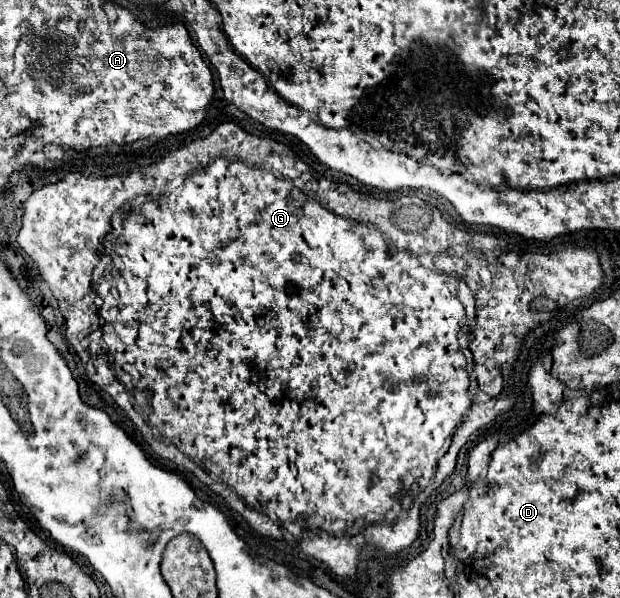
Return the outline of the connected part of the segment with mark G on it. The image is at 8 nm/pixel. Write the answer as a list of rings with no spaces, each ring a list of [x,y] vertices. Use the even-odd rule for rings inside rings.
[[[224,122],[224,123],[220,123],[220,124],[219,124],[219,125],[218,125],[218,126],[217,126],[217,127],[216,127],[216,129],[215,129],[215,130],[214,130],[214,131],[213,131],[213,132],[212,132],[212,133],[211,133],[211,134],[209,134],[209,135],[208,135],[208,136],[207,136],[207,137],[205,137],[205,138],[203,138],[203,139],[201,139],[201,142],[202,142],[202,143],[199,143],[199,144],[198,144],[198,148],[200,148],[200,150],[199,150],[199,149],[198,149],[198,151],[200,151],[200,153],[202,153],[202,155],[201,155],[201,156],[183,156],[183,147],[181,147],[181,148],[177,148],[177,149],[173,149],[173,150],[171,150],[171,151],[169,151],[169,152],[168,152],[168,153],[167,153],[167,154],[166,154],[166,155],[165,155],[165,156],[164,156],[164,157],[162,157],[162,158],[160,158],[160,160],[159,160],[159,161],[158,161],[158,160],[156,160],[156,162],[155,162],[155,163],[153,163],[153,164],[151,164],[151,165],[149,165],[149,166],[147,166],[147,167],[144,167],[144,168],[140,168],[140,169],[136,169],[136,170],[133,170],[133,171],[131,171],[131,172],[130,172],[130,173],[128,173],[128,174],[124,174],[124,176],[122,176],[122,174],[116,174],[116,176],[108,176],[108,178],[106,178],[106,176],[100,176],[100,178],[96,178],[96,176],[86,176],[86,174],[82,174],[82,172],[70,172],[70,174],[66,174],[66,178],[64,178],[64,180],[60,180],[60,182],[54,182],[54,184],[48,184],[48,186],[42,186],[42,188],[38,188],[38,190],[34,190],[34,192],[32,192],[32,194],[30,194],[30,196],[28,196],[28,200],[26,200],[26,202],[24,202],[24,216],[22,216],[22,228],[20,228],[20,232],[18,232],[18,244],[20,244],[20,246],[22,246],[22,248],[24,248],[24,250],[26,250],[26,254],[28,254],[28,256],[30,256],[30,258],[32,258],[32,260],[34,260],[34,262],[36,262],[36,264],[40,264],[40,274],[42,274],[42,278],[44,278],[44,282],[46,282],[46,284],[48,284],[48,286],[50,286],[50,290],[52,290],[52,294],[54,294],[54,296],[56,296],[56,298],[58,298],[58,304],[60,304],[60,310],[62,310],[62,314],[64,314],[64,318],[66,318],[66,340],[68,340],[68,342],[70,342],[70,344],[72,344],[72,346],[74,346],[74,350],[76,350],[76,352],[78,352],[78,354],[80,354],[80,356],[82,356],[82,360],[84,360],[84,364],[86,364],[86,362],[88,362],[88,360],[90,360],[90,358],[88,358],[88,354],[90,354],[90,352],[88,352],[88,350],[86,350],[86,348],[82,348],[82,340],[84,340],[84,338],[86,338],[86,336],[88,336],[88,334],[90,334],[90,332],[94,332],[94,330],[98,330],[98,328],[100,328],[100,318],[102,318],[102,340],[104,340],[104,344],[106,344],[106,348],[108,348],[108,352],[110,352],[110,356],[112,356],[112,368],[114,368],[114,372],[116,372],[116,376],[114,376],[114,372],[112,372],[112,370],[110,370],[110,364],[108,364],[108,362],[106,362],[106,360],[104,360],[104,356],[102,356],[102,360],[96,360],[96,362],[94,362],[94,374],[88,374],[88,376],[94,376],[94,378],[92,378],[92,380],[94,380],[94,382],[96,382],[96,384],[98,384],[98,386],[100,386],[100,388],[102,388],[102,390],[104,390],[104,392],[108,392],[108,394],[110,394],[110,396],[112,396],[112,398],[114,398],[114,400],[116,400],[116,402],[118,402],[118,404],[126,404],[126,402],[130,402],[130,394],[132,394],[132,392],[134,392],[134,400],[136,400],[136,404],[138,404],[138,406],[140,406],[140,408],[142,408],[142,412],[144,412],[144,414],[145,414],[145,416],[146,416],[146,419],[147,419],[147,420],[148,420],[148,422],[149,422],[149,423],[150,423],[150,425],[151,425],[151,426],[152,426],[152,427],[154,427],[154,428],[158,428],[158,432],[160,432],[160,434],[162,434],[162,438],[164,438],[164,440],[168,440],[168,442],[170,442],[170,444],[174,444],[174,446],[170,446],[170,444],[164,444],[164,442],[160,442],[160,440],[156,440],[156,438],[152,438],[152,442],[148,442],[148,444],[150,444],[150,446],[152,446],[152,448],[154,448],[154,450],[156,450],[156,454],[160,454],[160,456],[162,456],[162,458],[166,458],[166,460],[170,460],[170,462],[174,462],[174,464],[178,464],[178,466],[184,466],[184,468],[188,468],[188,458],[191,458],[191,460],[192,460],[192,461],[193,461],[193,462],[195,462],[195,463],[196,463],[196,464],[197,464],[197,465],[198,465],[198,466],[199,466],[199,468],[188,468],[188,470],[190,470],[190,472],[192,472],[192,474],[196,474],[196,476],[197,476],[197,477],[198,477],[198,479],[199,479],[199,480],[200,480],[200,481],[201,481],[201,482],[204,482],[204,484],[206,484],[206,486],[208,486],[208,488],[212,488],[212,490],[214,490],[214,492],[216,492],[216,494],[220,494],[220,496],[222,496],[222,498],[224,498],[224,500],[226,500],[226,502],[228,502],[228,504],[230,504],[230,508],[234,508],[234,510],[236,510],[236,512],[240,512],[240,514],[242,514],[242,516],[244,516],[244,518],[246,518],[246,520],[248,520],[248,524],[250,524],[250,526],[252,526],[252,528],[254,528],[254,530],[256,530],[256,532],[258,532],[258,534],[264,534],[264,536],[268,536],[268,538],[276,538],[276,540],[284,540],[284,542],[290,542],[290,544],[292,544],[292,542],[302,542],[302,548],[304,548],[304,546],[306,546],[306,548],[304,548],[304,552],[306,552],[306,554],[308,554],[308,556],[312,556],[312,558],[316,558],[316,560],[320,560],[320,562],[322,562],[322,564],[326,564],[326,566],[328,566],[328,568],[330,568],[330,570],[332,570],[332,572],[334,572],[334,574],[336,574],[336,576],[344,576],[344,578],[354,578],[354,576],[356,576],[356,570],[358,570],[358,554],[360,554],[360,548],[362,548],[362,546],[366,546],[366,540],[364,540],[364,536],[352,536],[352,538],[350,538],[350,536],[346,536],[346,534],[336,534],[336,533],[337,533],[337,532],[338,532],[338,531],[337,531],[337,530],[344,530],[344,528],[346,528],[346,526],[348,526],[348,524],[349,524],[349,525],[351,525],[351,524],[356,524],[356,526],[366,526],[366,524],[382,524],[382,522],[394,522],[394,520],[396,520],[396,518],[398,518],[398,516],[400,516],[400,514],[402,514],[402,512],[404,512],[404,510],[408,510],[408,508],[410,508],[410,504],[412,504],[412,500],[414,500],[414,498],[416,498],[416,496],[418,496],[418,494],[420,494],[420,492],[422,492],[422,490],[424,490],[424,488],[426,488],[426,486],[428,486],[428,484],[429,484],[429,486],[428,486],[428,487],[427,487],[427,489],[428,489],[428,490],[429,490],[429,496],[430,496],[430,494],[431,494],[431,493],[432,493],[432,492],[433,492],[433,491],[434,491],[434,490],[436,490],[436,489],[437,489],[437,488],[438,488],[438,487],[439,487],[439,486],[440,486],[440,485],[441,485],[441,484],[442,484],[442,483],[443,483],[443,481],[444,481],[444,480],[445,480],[445,478],[446,478],[446,477],[447,477],[447,476],[449,476],[449,475],[450,475],[450,474],[452,474],[452,473],[453,473],[453,472],[454,472],[454,469],[455,469],[455,466],[456,466],[456,462],[457,462],[457,457],[458,457],[458,454],[459,454],[459,452],[460,452],[460,450],[461,450],[461,448],[462,448],[462,447],[463,447],[463,446],[464,446],[464,444],[465,444],[465,443],[466,443],[466,442],[467,442],[467,441],[468,441],[468,439],[469,439],[469,437],[470,437],[470,436],[471,436],[471,434],[473,434],[473,433],[474,433],[474,432],[475,432],[475,431],[477,431],[477,430],[478,430],[478,429],[479,429],[479,428],[481,428],[481,427],[483,427],[483,426],[484,426],[484,424],[485,424],[485,422],[479,422],[479,421],[478,421],[478,420],[476,420],[476,393],[473,393],[473,394],[475,394],[475,395],[472,395],[472,393],[470,393],[470,376],[468,376],[468,372],[466,372],[466,356],[464,356],[464,354],[462,354],[462,350],[460,350],[460,340],[458,340],[458,332],[460,332],[460,330],[462,330],[462,328],[464,328],[464,326],[473,326],[473,328],[470,328],[470,331],[469,331],[469,329],[468,329],[468,330],[467,330],[467,337],[468,337],[468,334],[469,334],[469,338],[468,338],[468,339],[469,339],[469,343],[470,343],[470,350],[472,350],[472,354],[474,354],[474,374],[476,374],[476,379],[475,379],[475,384],[476,384],[476,380],[478,380],[478,388],[479,388],[479,390],[481,390],[481,391],[483,391],[483,392],[485,392],[485,393],[486,393],[486,394],[487,394],[487,395],[488,395],[488,396],[491,396],[491,397],[497,397],[497,396],[498,396],[498,395],[500,395],[500,393],[502,393],[502,392],[503,392],[503,391],[504,391],[504,392],[507,392],[507,396],[502,396],[502,398],[498,398],[498,406],[496,406],[496,412],[490,412],[490,414],[494,414],[494,416],[498,416],[498,414],[502,414],[502,412],[508,412],[508,410],[510,410],[510,408],[512,408],[512,406],[514,406],[514,396],[513,396],[513,390],[512,390],[512,388],[514,388],[514,387],[513,387],[513,386],[514,386],[514,385],[513,385],[513,384],[512,384],[512,382],[506,382],[506,372],[512,372],[512,368],[514,368],[514,362],[515,362],[515,361],[516,361],[516,359],[517,359],[517,356],[518,356],[518,353],[519,353],[519,352],[520,352],[520,346],[522,346],[522,340],[524,340],[524,336],[526,336],[526,334],[528,334],[528,332],[530,332],[530,330],[534,330],[534,328],[536,328],[536,326],[538,326],[538,324],[542,324],[542,322],[546,322],[546,320],[548,320],[548,318],[550,318],[550,314],[552,314],[552,312],[554,312],[554,310],[558,310],[558,304],[562,304],[562,306],[566,306],[566,304],[568,304],[568,302],[572,302],[572,300],[576,300],[576,298],[582,298],[582,296],[588,296],[588,294],[592,294],[592,292],[594,292],[594,290],[596,290],[596,288],[598,288],[598,286],[600,286],[600,284],[602,284],[602,280],[604,280],[604,272],[602,272],[602,268],[600,268],[600,262],[598,262],[598,254],[596,254],[596,250],[592,250],[592,248],[568,248],[568,250],[560,250],[560,252],[554,252],[554,254],[538,254],[538,252],[524,252],[524,253],[522,253],[522,254],[521,254],[521,253],[518,253],[518,252],[516,252],[516,251],[506,251],[506,250],[505,250],[505,249],[504,249],[504,248],[503,248],[503,246],[505,246],[505,247],[506,247],[506,242],[505,242],[505,240],[504,240],[504,239],[503,239],[503,238],[501,238],[501,237],[499,237],[499,236],[494,236],[494,235],[489,235],[489,234],[480,234],[480,236],[486,236],[486,240],[484,240],[484,244],[486,244],[486,246],[484,246],[484,248],[482,248],[482,252],[484,252],[484,254],[480,254],[480,252],[478,252],[478,250],[474,250],[474,248],[472,248],[472,246],[464,246],[464,244],[472,244],[472,236],[470,236],[470,234],[468,234],[468,232],[462,232],[462,230],[458,230],[458,228],[456,228],[456,226],[452,226],[452,224],[448,224],[448,222],[446,222],[446,220],[444,220],[444,216],[442,216],[442,214],[440,214],[440,212],[438,212],[438,208],[434,208],[434,206],[430,206],[430,204],[427,204],[427,203],[426,203],[426,202],[424,202],[424,201],[423,201],[423,200],[421,200],[421,199],[419,199],[419,198],[418,198],[418,197],[416,197],[416,196],[403,196],[403,197],[401,197],[401,198],[398,198],[398,200],[378,200],[378,198],[374,198],[374,196],[370,196],[370,194],[362,194],[362,192],[360,192],[360,191],[356,191],[356,190],[352,190],[352,188],[351,188],[351,186],[349,186],[349,185],[347,185],[347,184],[344,184],[344,183],[335,183],[335,182],[334,182],[334,181],[332,181],[332,180],[330,180],[330,179],[328,179],[328,178],[325,178],[325,177],[324,177],[324,176],[321,176],[321,177],[319,177],[319,178],[316,178],[316,179],[315,179],[315,176],[314,176],[314,175],[313,175],[313,173],[312,173],[312,175],[311,175],[311,174],[310,174],[310,173],[309,173],[309,172],[308,172],[308,173],[307,173],[307,174],[305,174],[305,175],[304,175],[304,174],[303,174],[303,175],[302,175],[302,177],[300,177],[300,178],[296,178],[296,179],[293,179],[293,180],[291,180],[291,179],[286,179],[286,178],[278,178],[278,176],[274,176],[274,174],[272,174],[272,172],[280,172],[280,174],[284,174],[284,172],[282,172],[282,170],[284,170],[284,166],[282,166],[282,162],[280,162],[280,158],[278,158],[278,150],[276,150],[276,152],[274,152],[274,150],[270,150],[270,152],[266,152],[266,158],[261,158],[261,152],[264,152],[264,151],[265,151],[265,150],[268,150],[268,151],[269,151],[269,144],[271,144],[271,142],[272,142],[272,141],[271,141],[271,139],[269,139],[269,138],[262,138],[262,137],[257,137],[257,136],[255,136],[255,135],[253,135],[253,134],[250,134],[250,133],[248,133],[248,132],[246,132],[246,131],[244,131],[244,130],[243,130],[243,129],[241,129],[241,128],[240,128],[240,127],[239,127],[239,126],[238,126],[238,124],[236,124],[236,123],[234,123],[234,122]],[[199,165],[201,165],[201,167],[204,167],[204,168],[202,168],[202,170],[199,170],[199,169],[197,169],[197,170],[195,170],[195,169],[196,169],[196,168],[197,168],[197,167],[198,167],[198,166],[199,166]],[[156,186],[166,186],[166,189],[165,189],[165,190],[164,190],[164,191],[163,191],[163,192],[162,192],[162,193],[161,193],[161,194],[160,194],[160,195],[159,195],[159,196],[158,196],[158,197],[149,197],[149,196],[148,196],[148,194],[150,194],[150,196],[156,196],[156,194],[158,194],[158,190],[156,190]],[[126,202],[131,202],[131,203],[130,203],[130,204],[128,204],[128,205],[126,205],[126,206],[127,206],[127,208],[128,208],[128,212],[126,212],[126,214],[124,214],[124,218],[122,218],[122,232],[120,232],[120,236],[116,236],[116,238],[114,238],[114,240],[112,240],[112,252],[110,252],[110,258],[112,258],[112,266],[110,266],[110,276],[112,276],[112,278],[110,278],[110,280],[102,280],[102,282],[100,282],[100,284],[96,284],[96,286],[94,286],[94,288],[96,288],[96,294],[98,294],[98,296],[100,296],[100,298],[102,298],[102,300],[104,300],[104,302],[102,302],[102,306],[100,306],[100,310],[96,310],[96,306],[94,306],[94,290],[92,290],[92,284],[90,284],[90,282],[92,282],[92,270],[94,270],[94,268],[96,268],[96,264],[98,264],[98,260],[100,260],[100,252],[98,252],[98,248],[96,248],[96,246],[98,246],[98,242],[96,242],[96,240],[94,240],[94,238],[92,238],[92,234],[108,234],[108,232],[110,232],[110,230],[112,230],[112,226],[110,226],[110,216],[112,216],[112,212],[114,212],[114,210],[116,210],[116,208],[120,208],[120,206],[122,206],[122,204],[126,204]],[[489,251],[497,251],[497,252],[498,252],[498,251],[499,251],[499,252],[500,252],[500,256],[498,256],[498,258],[496,258],[496,262],[494,262],[494,264],[492,264],[492,263],[489,263],[489,262],[488,262],[488,261],[487,261],[487,260],[486,260],[486,256],[485,256],[485,252],[489,252]],[[456,252],[458,252],[458,260],[460,260],[460,268],[458,268],[458,270],[456,270],[456,272],[442,272],[442,270],[452,270],[452,258],[456,258]],[[456,426],[458,426],[458,427],[457,427],[457,428],[458,428],[458,430],[457,430],[457,429],[456,429],[456,432],[455,432],[455,434],[454,434],[454,435],[453,435],[453,437],[452,437],[452,443],[451,443],[451,446],[450,446],[450,447],[449,447],[449,449],[448,449],[448,451],[447,451],[447,453],[446,453],[446,454],[445,454],[445,455],[444,455],[444,456],[443,456],[443,457],[442,457],[442,458],[441,458],[441,459],[440,459],[440,460],[438,460],[438,452],[440,452],[440,448],[442,448],[442,446],[444,446],[444,440],[446,440],[446,438],[448,438],[448,436],[452,436],[452,432],[454,432],[454,428],[456,428]],[[266,514],[274,514],[274,516],[276,516],[276,518],[278,518],[278,520],[280,520],[280,522],[294,522],[294,524],[298,524],[298,526],[300,526],[300,528],[304,528],[304,530],[314,530],[314,531],[315,531],[315,530],[316,530],[316,529],[320,529],[320,532],[318,532],[318,536],[316,536],[316,534],[314,534],[314,532],[306,532],[306,534],[308,534],[308,536],[302,536],[302,538],[294,538],[294,536],[292,536],[292,534],[290,534],[290,532],[286,532],[286,530],[284,530],[284,528],[282,528],[282,524],[280,524],[280,522],[274,522],[274,520],[270,520],[270,518],[268,518],[268,516],[266,516]]]

